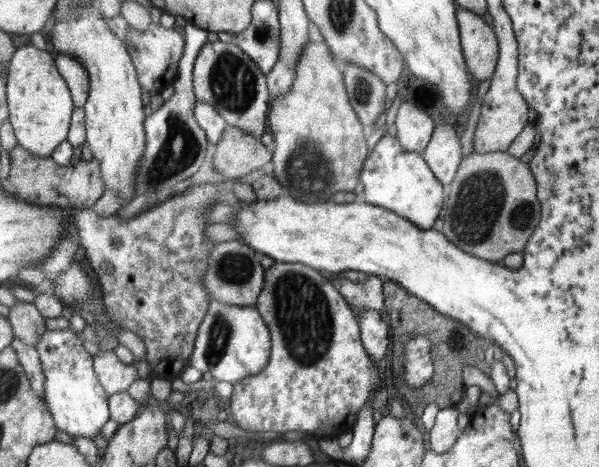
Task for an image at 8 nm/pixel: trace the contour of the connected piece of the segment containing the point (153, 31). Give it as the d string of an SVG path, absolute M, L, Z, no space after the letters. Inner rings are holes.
M123 16L116 18L103 18L111 33L123 42L127 53L131 55L131 62L136 68L137 78L143 92L149 96L159 95L167 86L173 85L177 80L179 59L184 54L184 37L174 28L165 28L162 25L151 23L144 32L131 27Z

